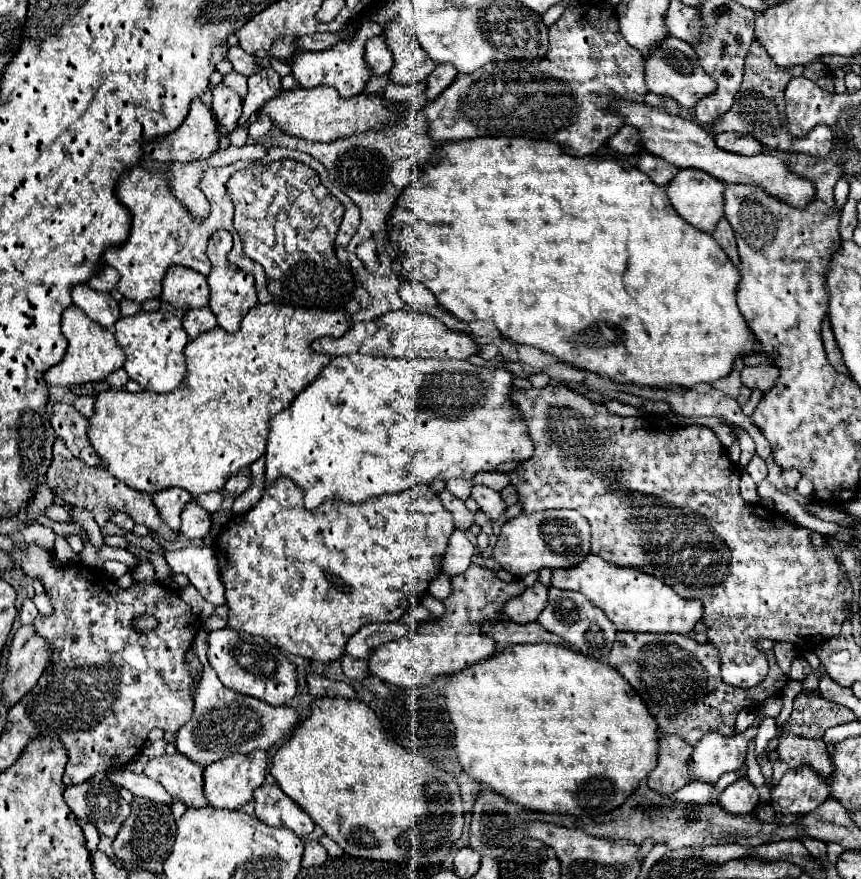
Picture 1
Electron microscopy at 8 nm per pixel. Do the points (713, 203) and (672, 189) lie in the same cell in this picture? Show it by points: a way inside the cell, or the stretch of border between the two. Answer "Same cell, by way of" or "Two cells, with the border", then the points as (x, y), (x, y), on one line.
Same cell, by way of (693, 196)

